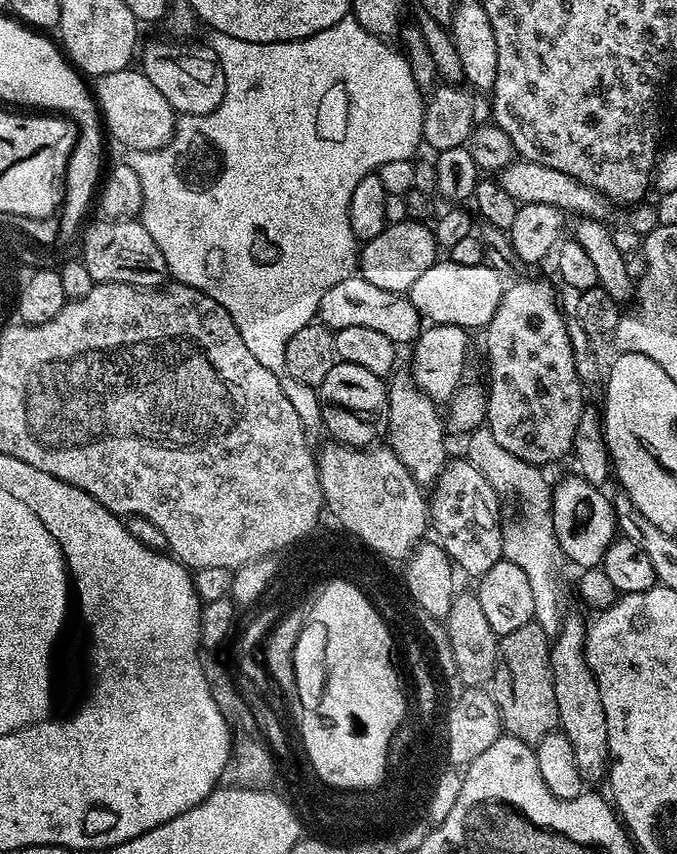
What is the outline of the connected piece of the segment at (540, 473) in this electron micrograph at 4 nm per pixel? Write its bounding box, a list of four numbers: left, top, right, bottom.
[466,426,566,638]

